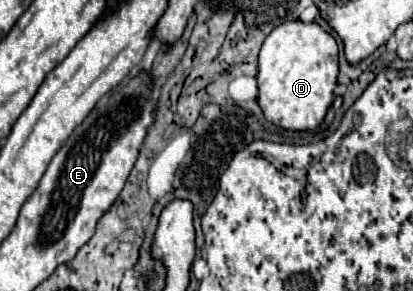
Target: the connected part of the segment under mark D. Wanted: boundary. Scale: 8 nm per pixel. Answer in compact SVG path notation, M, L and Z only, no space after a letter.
M285 22L277 26L263 42L259 52L259 72L257 72L257 102L263 110L265 120L285 130L301 132L315 130L331 102L333 90L337 86L339 48L331 34L327 34L315 22Z

